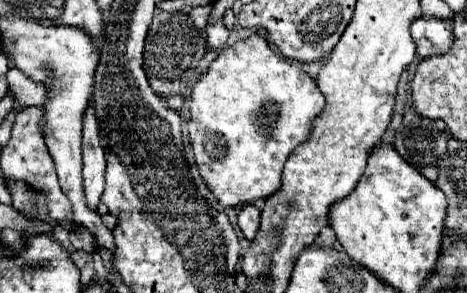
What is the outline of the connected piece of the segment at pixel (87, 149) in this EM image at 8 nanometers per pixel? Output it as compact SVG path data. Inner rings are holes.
M89 100L83 112L83 182L89 208L97 208L99 196L105 188L105 150L101 146L93 100Z

